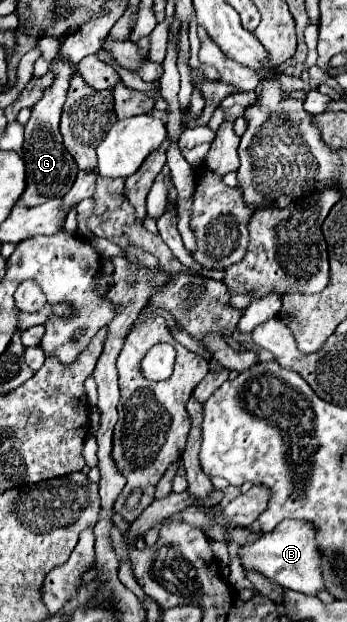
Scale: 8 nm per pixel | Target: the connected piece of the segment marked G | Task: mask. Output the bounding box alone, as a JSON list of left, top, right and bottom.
[18,57,78,207]

